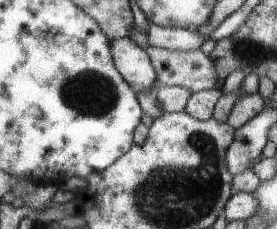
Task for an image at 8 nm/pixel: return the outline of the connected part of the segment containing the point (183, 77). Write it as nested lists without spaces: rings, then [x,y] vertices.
[[[133,22],[132,26],[128,29],[126,37],[147,51],[160,86],[178,85],[187,88],[191,93],[195,93],[204,89],[212,89],[217,83],[215,66],[211,58],[208,58],[208,55],[204,55],[200,49],[182,51],[152,47],[148,45],[148,33],[138,30]]]

